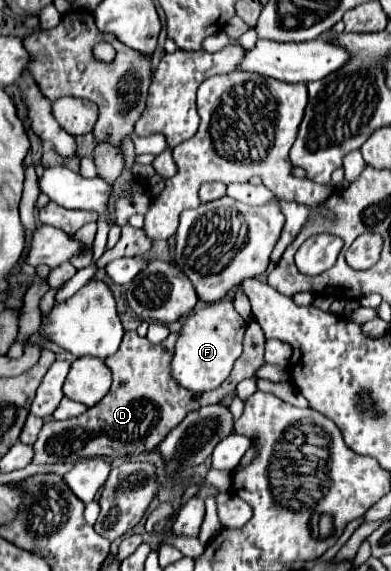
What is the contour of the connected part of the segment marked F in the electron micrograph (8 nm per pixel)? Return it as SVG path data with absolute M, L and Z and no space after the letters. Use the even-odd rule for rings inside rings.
M223 298L219 302L207 304L205 308L193 312L179 334L175 344L175 356L171 362L175 380L193 392L213 390L219 386L231 372L235 360L241 356L241 342L247 330L247 322L235 312L233 302Z

